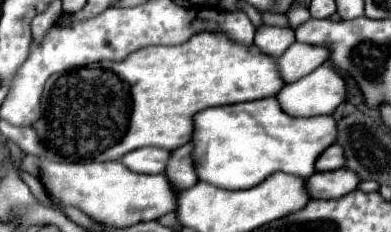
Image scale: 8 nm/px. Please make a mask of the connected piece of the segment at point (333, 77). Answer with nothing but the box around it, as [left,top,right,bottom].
[277,65,345,117]

